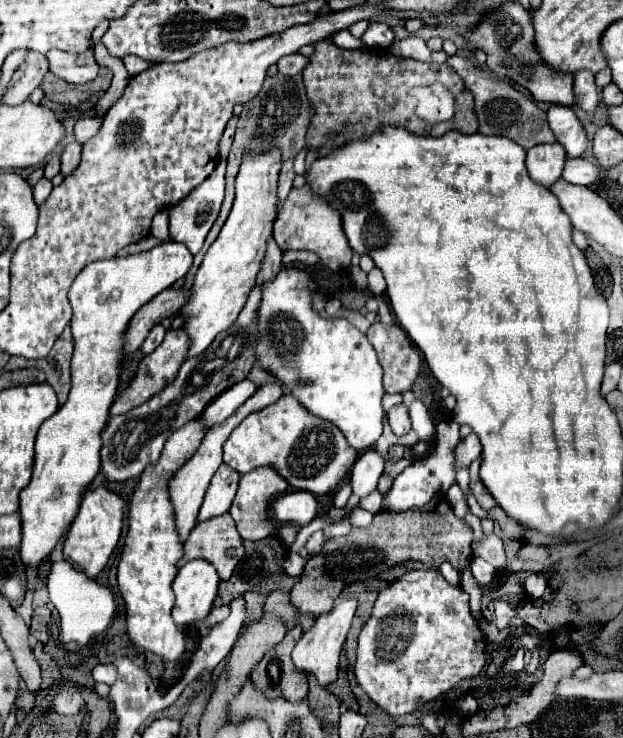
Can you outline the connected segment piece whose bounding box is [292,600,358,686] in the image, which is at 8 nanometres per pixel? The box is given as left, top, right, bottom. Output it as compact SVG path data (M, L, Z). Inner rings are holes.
M344 600L342 604L334 606L330 612L320 614L316 618L314 626L308 632L304 632L302 638L298 640L298 644L294 646L292 660L294 660L296 668L302 670L302 672L306 672L306 674L314 674L316 680L322 686L330 686L336 680L336 676L338 676L338 664L340 664L342 644L344 644L344 640L348 636L348 630L350 630L356 606L358 606L356 600Z

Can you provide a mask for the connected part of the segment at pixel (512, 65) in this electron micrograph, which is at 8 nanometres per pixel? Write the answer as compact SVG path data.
M508 2L502 8L486 14L480 26L468 34L468 40L488 54L486 66L490 72L522 84L540 102L574 106L574 74L554 74L550 66L544 66L546 62L542 62L542 58L538 58L538 50L534 50L534 26L530 26L530 12L518 2Z

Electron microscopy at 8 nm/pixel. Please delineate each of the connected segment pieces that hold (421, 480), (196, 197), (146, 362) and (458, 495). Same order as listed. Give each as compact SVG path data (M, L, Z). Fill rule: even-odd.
M438 422L436 424L436 436L438 436L438 444L420 460L412 462L402 474L398 474L394 478L394 484L390 488L390 492L384 496L382 500L382 508L388 512L404 512L410 508L422 508L426 506L434 494L446 492L452 484L456 484L456 470L454 470L454 448L460 442L460 432L458 432L458 424L456 422Z
M226 160L218 162L216 170L202 184L198 184L180 204L170 208L170 236L176 242L186 244L192 254L198 254L202 250L206 234L210 232L212 224L218 218L218 212L224 200L224 174L226 174Z
M184 328L168 330L164 342L162 342L152 354L144 356L144 360L140 362L140 368L138 368L138 376L136 376L136 378L132 380L132 384L114 400L110 414L112 414L112 416L116 416L116 414L126 414L128 410L132 410L132 408L144 404L146 400L150 400L150 398L152 398L154 394L158 394L164 386L168 386L168 384L176 378L180 364L186 360L188 348L190 348L190 338L188 338L188 334L184 332Z
M452 486L446 494L448 494L448 502L450 502L452 510L458 514L458 518L464 518L468 512L468 504L466 504L466 498L464 498L464 492L460 490L460 486Z

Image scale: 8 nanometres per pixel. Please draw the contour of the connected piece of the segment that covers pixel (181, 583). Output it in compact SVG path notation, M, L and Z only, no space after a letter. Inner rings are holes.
M206 560L186 562L172 582L176 594L176 604L172 610L174 622L186 626L206 618L214 606L218 582L220 578L210 562Z

